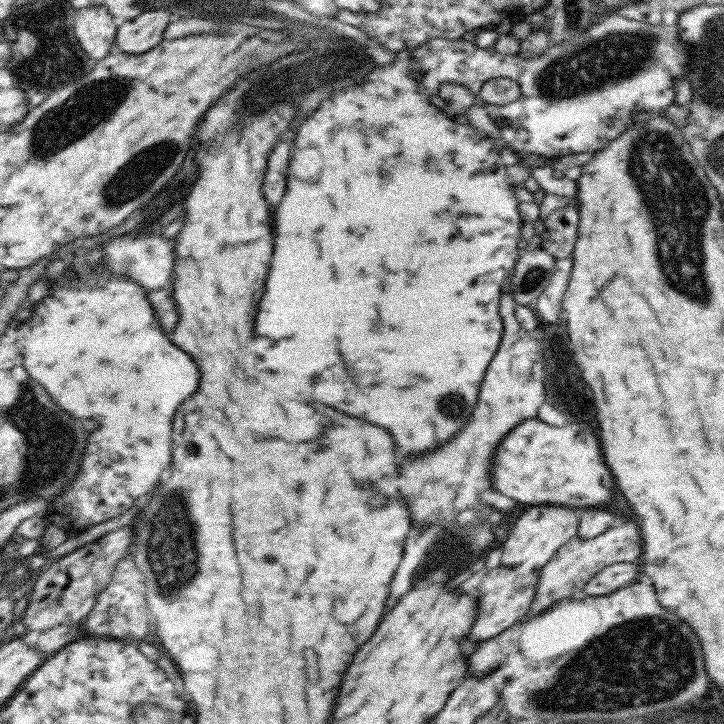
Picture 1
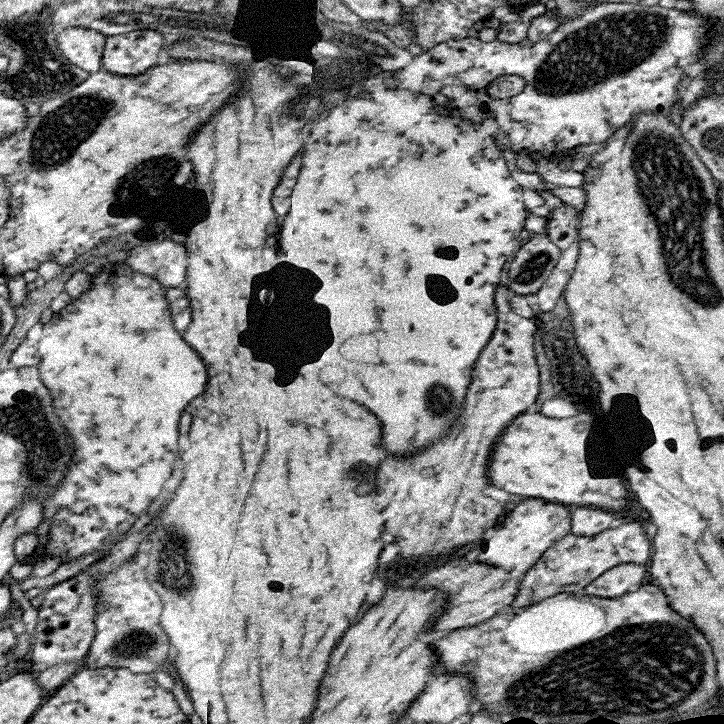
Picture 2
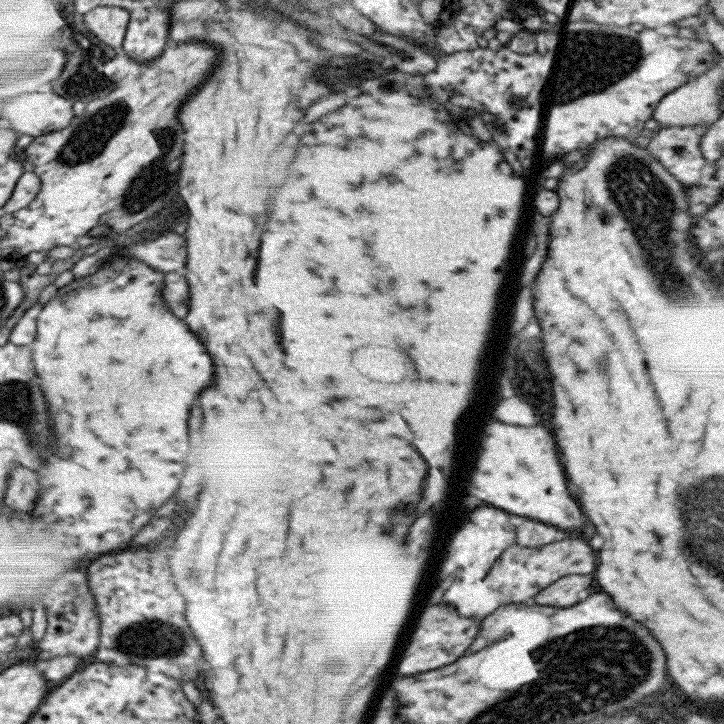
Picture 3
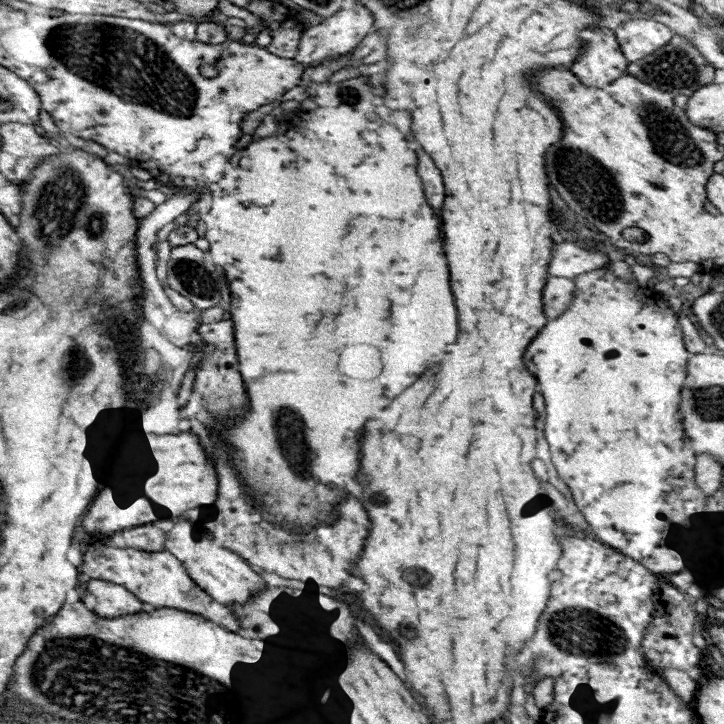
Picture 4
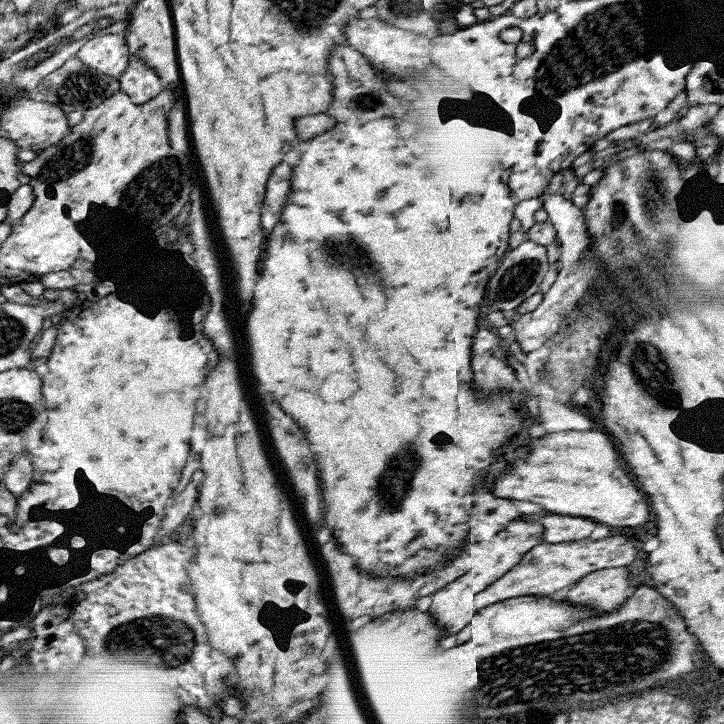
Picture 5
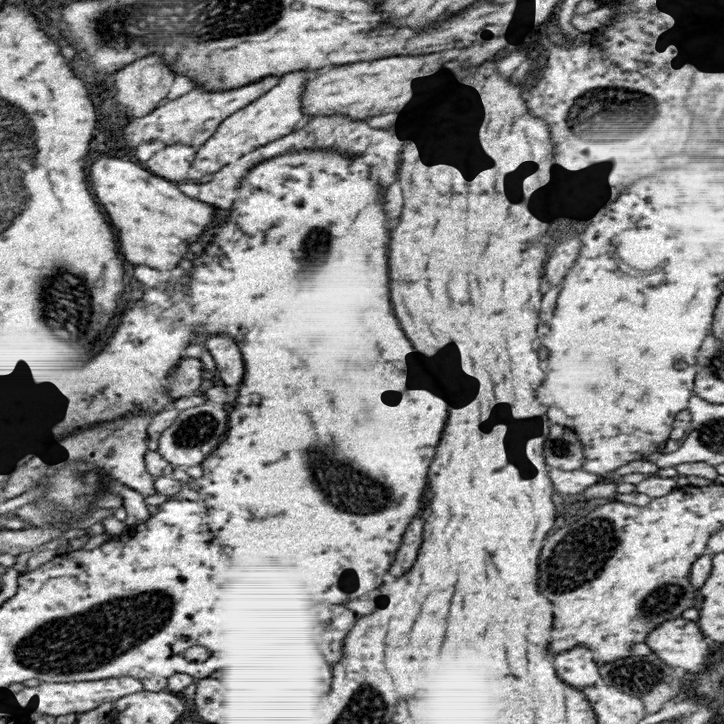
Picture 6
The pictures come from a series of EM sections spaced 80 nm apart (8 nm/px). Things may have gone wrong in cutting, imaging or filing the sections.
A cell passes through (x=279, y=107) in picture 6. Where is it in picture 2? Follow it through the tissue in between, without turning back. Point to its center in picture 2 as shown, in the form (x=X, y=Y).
(x=534, y=526)

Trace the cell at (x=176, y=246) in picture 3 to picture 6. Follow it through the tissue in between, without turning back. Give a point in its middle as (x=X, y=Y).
(x=566, y=482)

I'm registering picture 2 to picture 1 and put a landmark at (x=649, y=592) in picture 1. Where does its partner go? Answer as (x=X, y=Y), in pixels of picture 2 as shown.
(x=661, y=596)

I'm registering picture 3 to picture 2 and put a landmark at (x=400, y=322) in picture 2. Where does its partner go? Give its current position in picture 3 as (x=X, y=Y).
(x=425, y=342)

